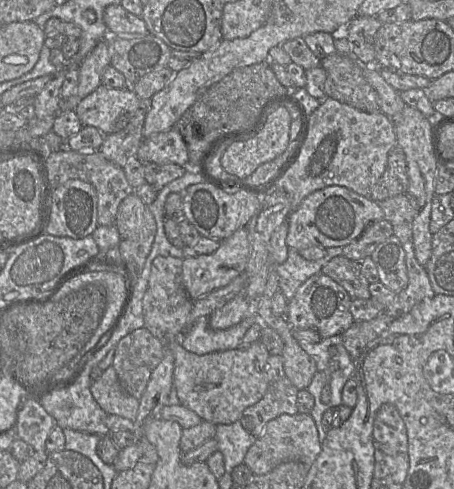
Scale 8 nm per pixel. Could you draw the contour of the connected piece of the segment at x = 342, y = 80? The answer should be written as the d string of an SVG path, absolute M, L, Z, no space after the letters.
M334 53L322 58L320 67L326 72L326 97L364 112L380 111L377 93L365 79L363 66L353 56Z

